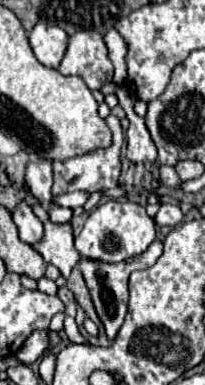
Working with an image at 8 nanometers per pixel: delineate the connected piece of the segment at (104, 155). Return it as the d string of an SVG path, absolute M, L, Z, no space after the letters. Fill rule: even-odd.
M108 115L106 125L112 131L112 145L108 149L96 149L90 151L86 155L78 155L66 161L52 161L52 169L54 169L54 185L52 185L52 193L54 195L62 195L62 193L70 193L70 191L86 191L86 193L94 193L100 189L112 189L118 187L118 177L120 177L120 147L124 141L124 131L120 127L120 119L114 115Z

